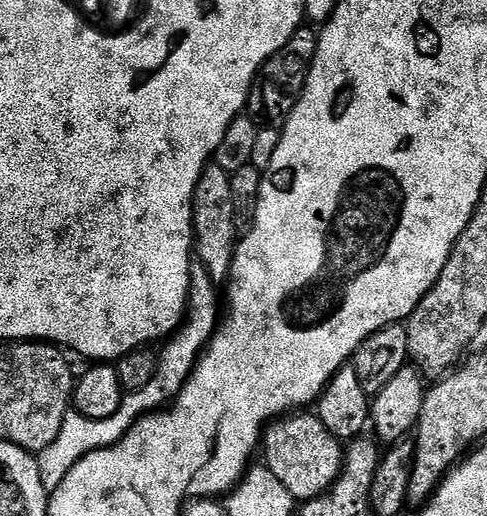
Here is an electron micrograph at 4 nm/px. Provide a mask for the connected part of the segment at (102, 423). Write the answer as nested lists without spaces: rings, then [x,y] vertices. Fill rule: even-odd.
[[[195,265],[190,271],[190,300],[186,306],[186,317],[177,333],[161,347],[163,350],[162,354],[160,350],[156,376],[149,380],[143,390],[127,393],[122,399],[119,410],[114,415],[108,416],[107,419],[90,419],[77,412],[66,415],[60,436],[56,436],[56,440],[52,440],[52,444],[37,455],[38,467],[47,491],[53,492],[62,483],[64,476],[68,476],[70,469],[85,454],[91,454],[116,444],[137,424],[139,418],[143,418],[146,414],[153,414],[155,410],[169,407],[173,403],[186,382],[189,381],[191,374],[194,373],[194,368],[197,366],[203,350],[209,346],[210,341],[214,339],[214,333],[219,328],[220,310],[218,314],[217,289],[219,290],[219,287],[205,266]]]

